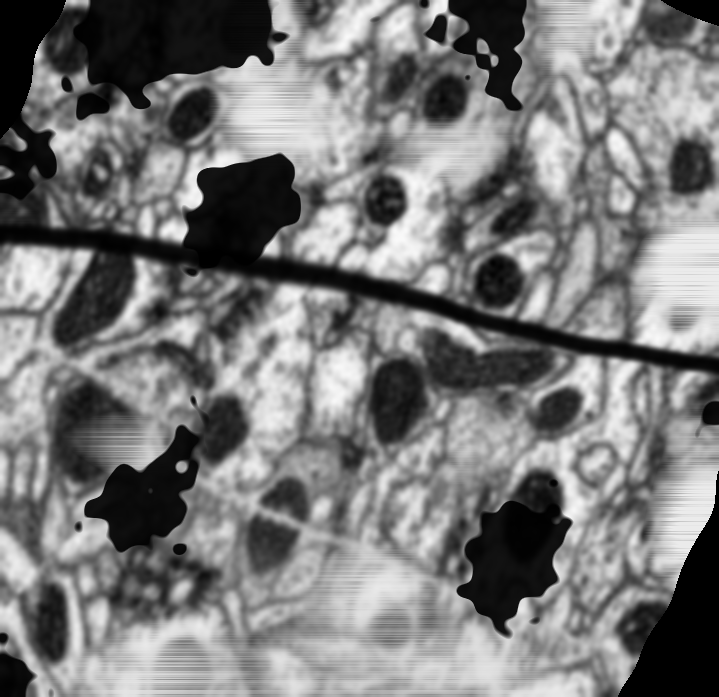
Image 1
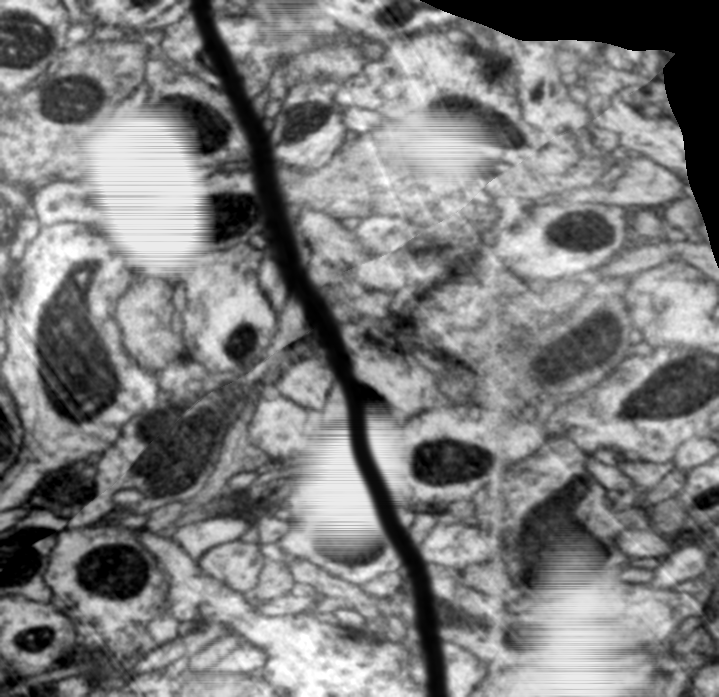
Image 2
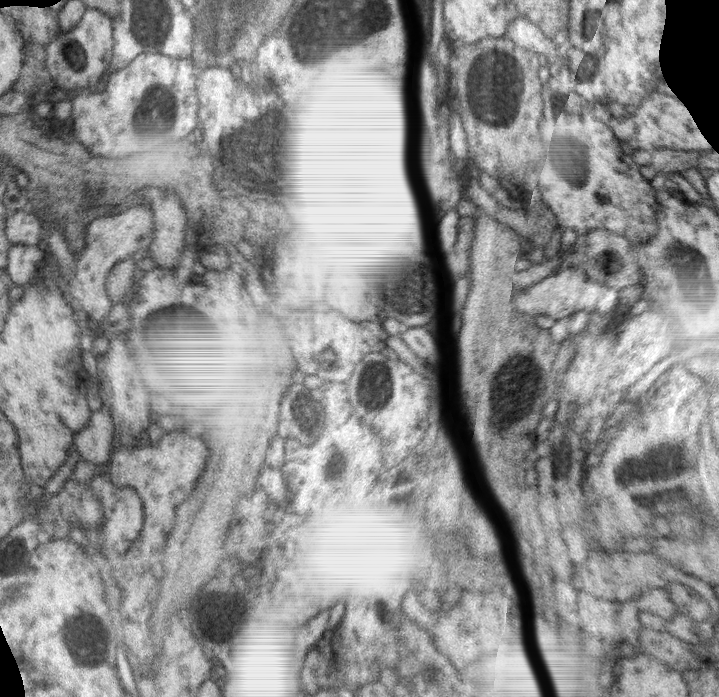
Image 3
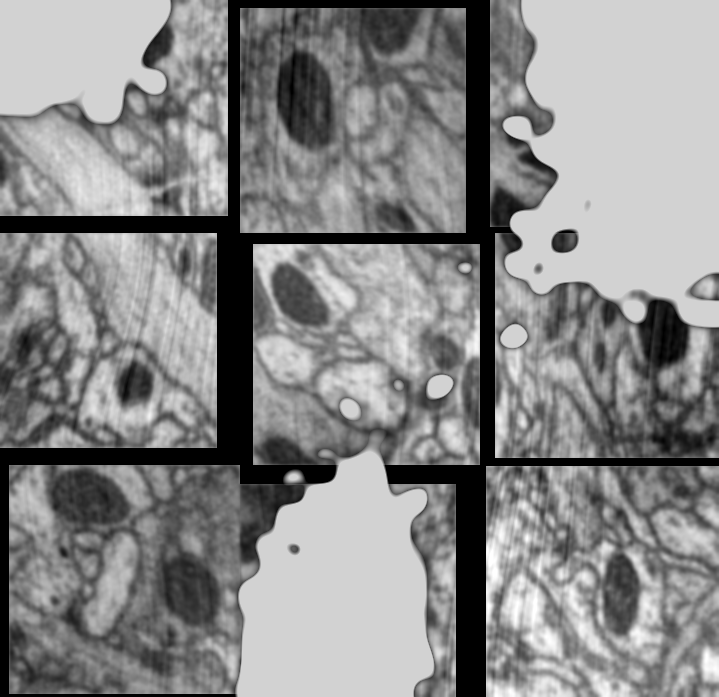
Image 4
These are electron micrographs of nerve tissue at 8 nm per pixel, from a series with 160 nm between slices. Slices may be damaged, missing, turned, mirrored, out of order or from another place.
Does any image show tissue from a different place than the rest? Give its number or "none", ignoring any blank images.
none

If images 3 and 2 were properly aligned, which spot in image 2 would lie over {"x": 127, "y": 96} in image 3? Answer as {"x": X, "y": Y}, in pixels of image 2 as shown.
{"x": 88, "y": 589}

